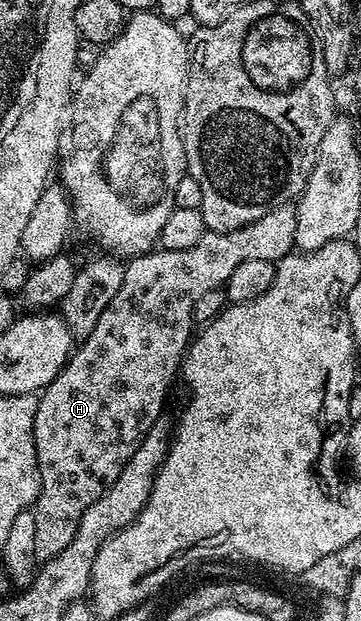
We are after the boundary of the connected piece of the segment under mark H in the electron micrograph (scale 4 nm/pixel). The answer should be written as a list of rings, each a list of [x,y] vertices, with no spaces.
[[[288,204],[278,206],[276,210],[265,212],[265,216],[261,216],[261,220],[251,222],[237,230],[230,230],[228,234],[208,230],[206,234],[201,236],[201,240],[197,240],[197,244],[193,244],[193,248],[181,248],[180,250],[156,248],[145,254],[134,255],[124,265],[121,288],[117,291],[117,296],[113,296],[113,300],[109,302],[109,308],[105,308],[105,312],[101,312],[101,320],[97,320],[97,325],[91,329],[89,336],[82,339],[80,346],[83,347],[80,350],[78,347],[72,353],[67,360],[66,366],[63,367],[63,371],[38,395],[37,412],[33,416],[33,440],[37,448],[41,488],[39,489],[39,495],[35,498],[33,517],[36,520],[34,539],[36,541],[36,556],[39,560],[57,556],[57,552],[63,551],[69,545],[69,540],[73,540],[73,536],[77,536],[77,524],[81,524],[81,516],[85,512],[85,508],[89,508],[89,504],[96,502],[109,488],[109,484],[113,484],[113,480],[117,480],[117,476],[121,476],[121,468],[125,468],[125,464],[129,464],[129,456],[133,456],[133,452],[137,452],[137,448],[141,444],[141,440],[145,440],[149,428],[153,428],[153,424],[158,418],[164,417],[163,405],[167,402],[167,393],[171,390],[171,381],[177,378],[180,373],[181,363],[186,355],[189,339],[193,334],[193,329],[191,330],[191,326],[193,327],[192,314],[197,300],[204,296],[205,292],[210,292],[219,287],[226,287],[233,268],[237,268],[237,264],[245,264],[245,260],[269,260],[276,263],[279,259],[284,258],[286,254],[292,253],[296,249],[296,236],[297,216],[295,215],[295,206]]]

